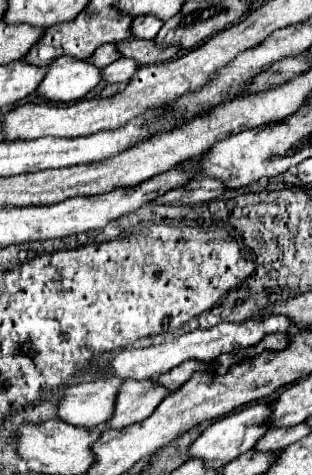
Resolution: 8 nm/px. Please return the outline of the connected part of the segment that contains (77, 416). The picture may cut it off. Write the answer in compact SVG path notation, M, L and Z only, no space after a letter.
M80 381L64 391L64 395L58 401L58 417L66 423L72 423L76 427L94 429L100 425L100 421L108 421L108 413L112 413L112 397L116 397L116 385L118 381Z

